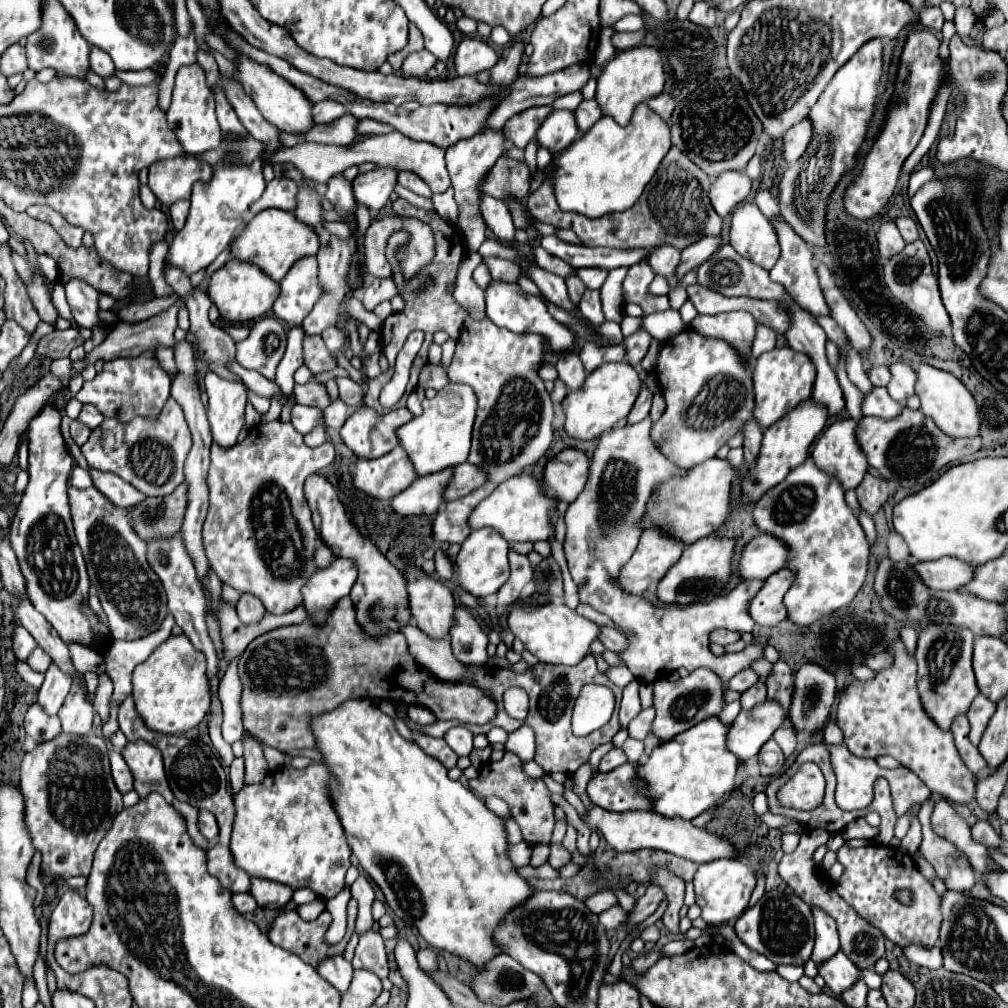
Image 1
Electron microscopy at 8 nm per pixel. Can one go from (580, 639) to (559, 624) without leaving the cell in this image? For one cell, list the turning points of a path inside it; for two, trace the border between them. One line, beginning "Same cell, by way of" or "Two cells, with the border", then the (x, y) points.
Same cell, by way of (566, 637)

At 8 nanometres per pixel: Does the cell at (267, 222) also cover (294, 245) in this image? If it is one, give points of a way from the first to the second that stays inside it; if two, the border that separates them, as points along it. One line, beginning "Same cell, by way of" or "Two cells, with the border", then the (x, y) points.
Same cell, by way of (284, 243)

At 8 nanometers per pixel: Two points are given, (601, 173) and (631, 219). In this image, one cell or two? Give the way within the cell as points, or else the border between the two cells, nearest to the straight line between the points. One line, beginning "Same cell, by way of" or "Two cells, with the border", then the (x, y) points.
Two cells, with the border (598, 218), (604, 216), (604, 214), (622, 213), (626, 210), (629, 210), (640, 199), (640, 196), (642, 196), (642, 194), (644, 193), (644, 188)

